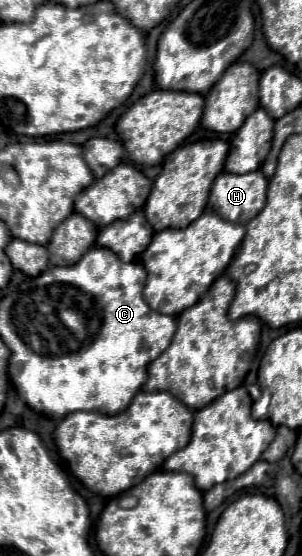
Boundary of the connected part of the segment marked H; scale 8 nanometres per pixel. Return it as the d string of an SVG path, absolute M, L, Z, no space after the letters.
M260 170L248 174L218 174L210 190L210 206L228 222L250 222L266 202L268 180Z

